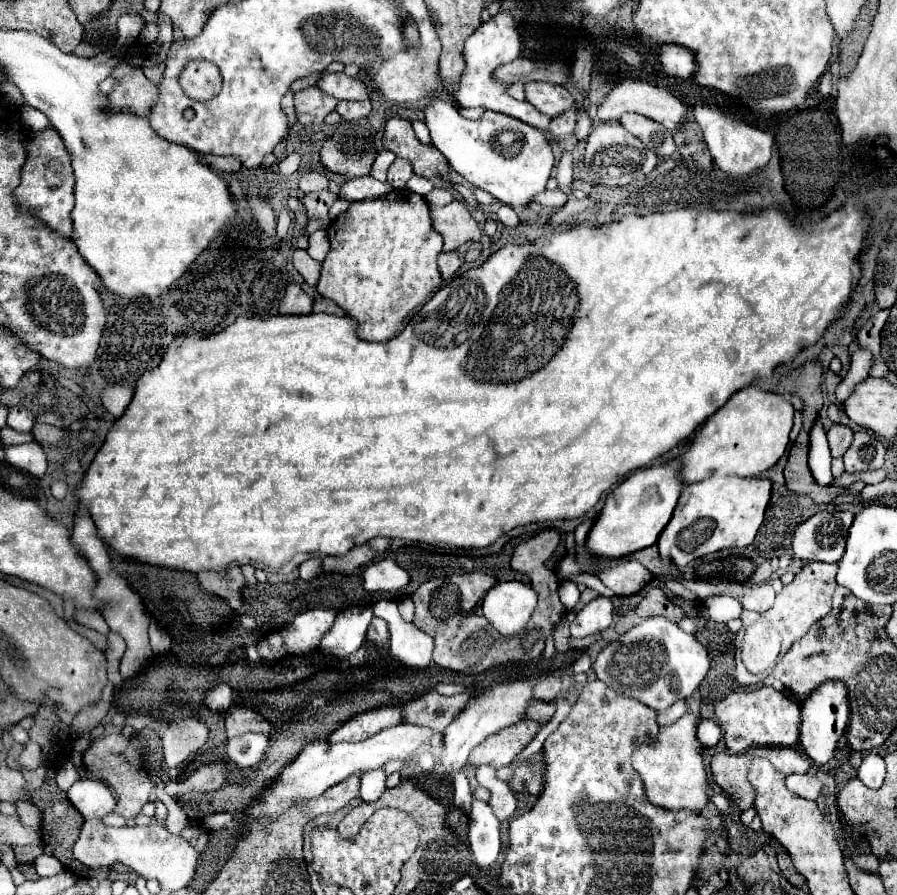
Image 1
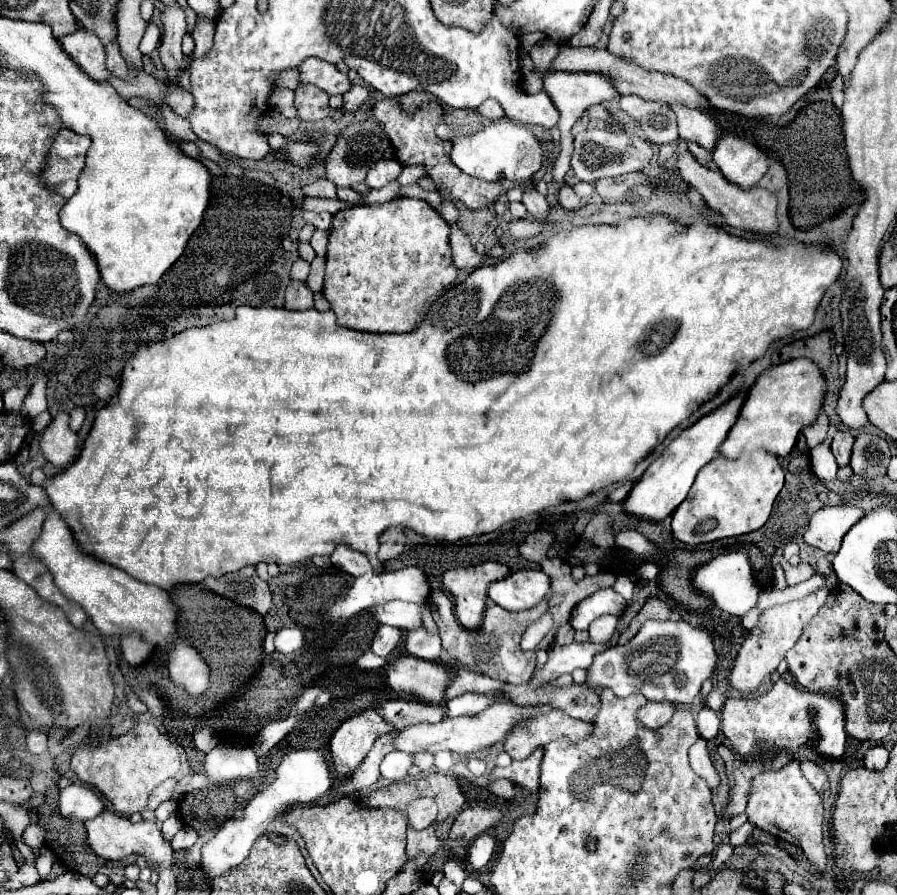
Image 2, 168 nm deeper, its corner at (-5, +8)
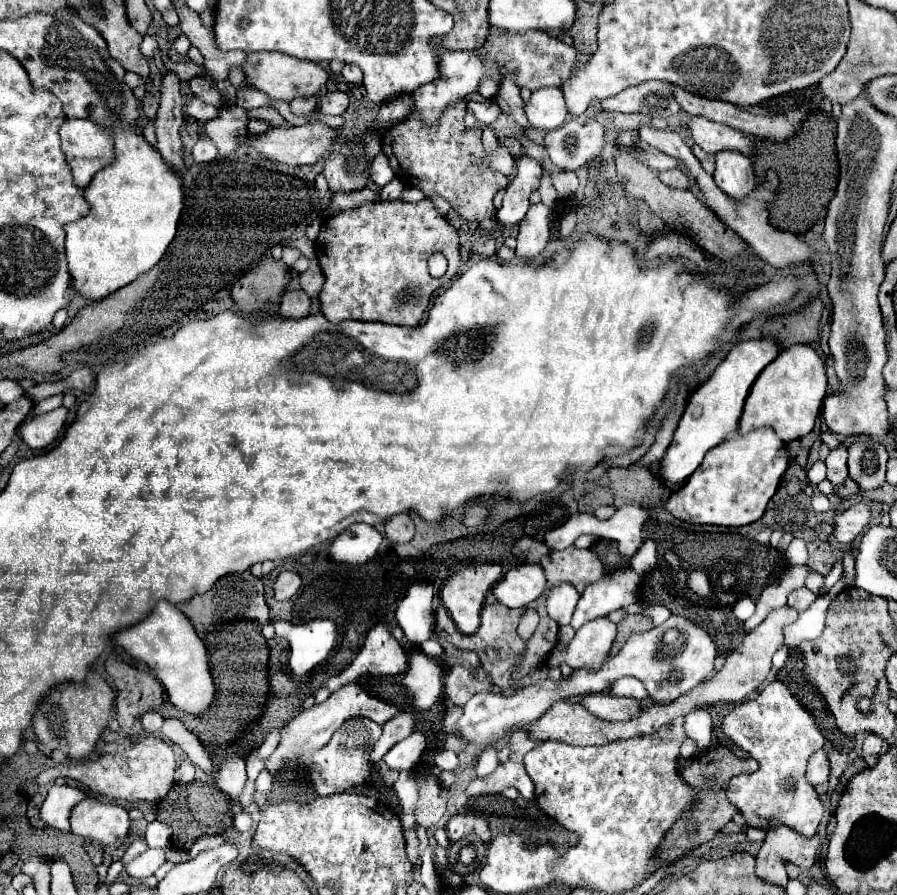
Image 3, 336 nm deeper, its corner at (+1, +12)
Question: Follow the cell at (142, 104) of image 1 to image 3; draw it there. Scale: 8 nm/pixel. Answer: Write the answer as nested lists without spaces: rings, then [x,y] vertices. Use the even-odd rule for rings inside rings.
[[[191,97],[191,99],[187,101],[187,115],[191,115],[191,117],[193,117],[195,121],[199,121],[199,123],[207,123],[207,121],[215,119],[219,113],[217,113],[215,107],[205,105],[199,97]]]

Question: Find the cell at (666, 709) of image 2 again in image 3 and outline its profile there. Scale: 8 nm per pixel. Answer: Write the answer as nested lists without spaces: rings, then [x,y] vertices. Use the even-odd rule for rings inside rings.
[[[587,695],[581,701],[591,713],[595,713],[597,717],[603,719],[611,719],[611,721],[623,721],[629,719],[631,715],[635,717],[641,711],[641,703],[635,699],[619,699],[613,695]]]

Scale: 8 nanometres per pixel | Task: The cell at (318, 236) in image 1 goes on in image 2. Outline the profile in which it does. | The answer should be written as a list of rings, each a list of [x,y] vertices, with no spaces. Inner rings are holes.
[[[317,229],[317,231],[313,233],[313,237],[311,237],[311,247],[313,247],[315,253],[321,255],[321,257],[325,257],[325,251],[327,251],[329,233],[331,233],[331,231],[321,231],[321,229]]]

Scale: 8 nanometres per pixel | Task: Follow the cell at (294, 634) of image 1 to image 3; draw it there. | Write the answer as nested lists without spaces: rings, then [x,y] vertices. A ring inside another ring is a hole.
[[[355,523],[351,529],[345,529],[331,545],[329,555],[333,561],[349,563],[349,565],[363,565],[377,555],[381,533],[373,525]]]

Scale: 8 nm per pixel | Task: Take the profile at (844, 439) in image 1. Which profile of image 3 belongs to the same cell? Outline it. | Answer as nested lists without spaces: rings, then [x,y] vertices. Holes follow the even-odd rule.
[[[841,445],[839,449],[833,449],[829,453],[829,457],[825,459],[825,463],[827,463],[827,479],[831,481],[831,485],[837,491],[839,487],[843,487],[843,483],[849,477],[849,473],[847,473],[847,449],[845,449],[845,445]]]

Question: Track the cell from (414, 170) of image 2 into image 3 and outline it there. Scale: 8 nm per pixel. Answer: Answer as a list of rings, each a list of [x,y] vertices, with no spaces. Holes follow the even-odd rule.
[[[393,179],[389,185],[383,187],[383,195],[385,195],[387,199],[399,199],[401,193],[403,193],[403,183],[401,183],[399,179]]]

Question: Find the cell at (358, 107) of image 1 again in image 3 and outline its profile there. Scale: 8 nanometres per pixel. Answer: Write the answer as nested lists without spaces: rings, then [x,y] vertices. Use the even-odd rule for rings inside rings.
[[[327,91],[319,99],[319,113],[323,115],[341,115],[349,105],[349,97],[343,91]]]

